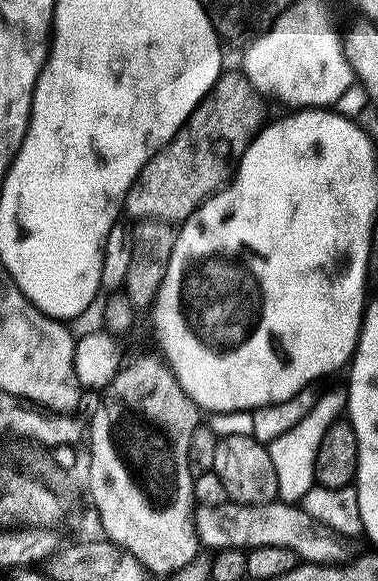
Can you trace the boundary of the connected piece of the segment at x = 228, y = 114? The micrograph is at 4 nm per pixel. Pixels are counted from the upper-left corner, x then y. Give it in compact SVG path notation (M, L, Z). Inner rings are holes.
M229 70L219 74L176 136L172 136L163 150L150 157L131 184L124 210L134 220L159 218L171 224L181 224L233 179L250 141L267 125L268 117L267 99L254 83L247 80L245 73Z

